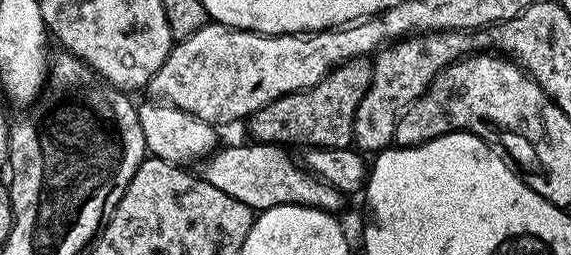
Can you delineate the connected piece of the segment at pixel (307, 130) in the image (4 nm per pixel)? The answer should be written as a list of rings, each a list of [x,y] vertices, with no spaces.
[[[367,58],[347,60],[338,64],[321,82],[311,88],[294,92],[288,96],[269,102],[261,110],[249,117],[251,132],[261,144],[292,146],[303,144],[307,148],[349,148],[352,147],[355,135],[353,122],[357,106],[371,85],[372,61]]]

